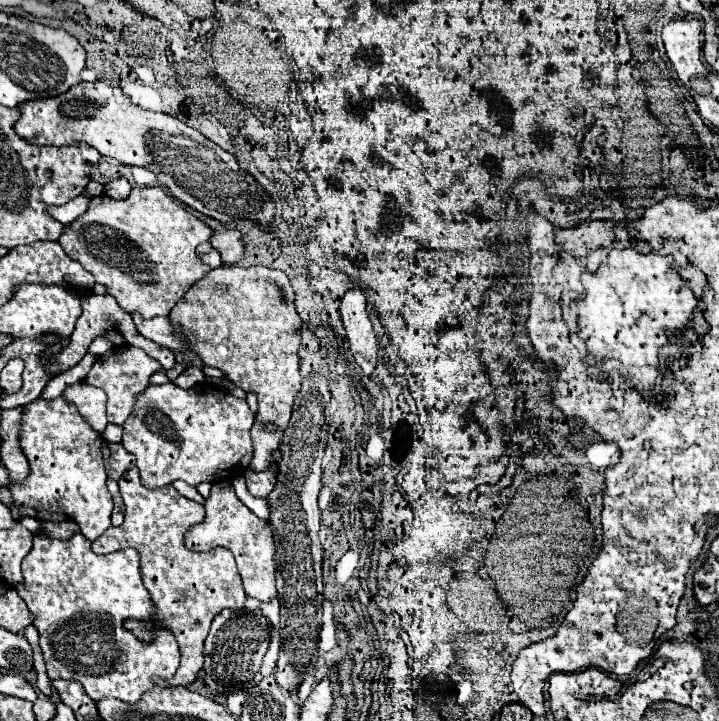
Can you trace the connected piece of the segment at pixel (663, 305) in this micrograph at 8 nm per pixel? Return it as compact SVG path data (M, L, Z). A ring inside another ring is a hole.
M627 246L625 250L611 250L609 262L601 266L597 274L583 274L583 286L585 294L577 294L573 304L579 308L579 330L577 334L587 340L589 356L587 364L595 366L601 360L617 358L623 362L623 366L629 368L629 378L633 382L643 382L643 394L651 396L651 388L657 376L657 364L661 356L677 356L681 350L681 336L689 330L689 316L693 314L693 308L697 306L697 298L687 288L687 284L681 280L679 274L675 274L669 268L671 256L639 256L633 246ZM663 328L677 328L673 334L667 334Z

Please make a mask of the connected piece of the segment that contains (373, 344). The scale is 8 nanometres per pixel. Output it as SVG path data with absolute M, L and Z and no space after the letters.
M351 288L341 300L341 318L347 330L351 352L365 374L371 374L377 364L377 338L365 310L367 300L361 288Z

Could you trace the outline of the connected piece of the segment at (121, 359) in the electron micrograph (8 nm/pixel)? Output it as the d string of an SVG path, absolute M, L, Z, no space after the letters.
M123 344L123 346L115 346L107 354L99 356L95 360L93 368L89 370L89 374L85 376L85 382L101 388L107 394L107 420L113 424L123 424L133 410L137 394L141 394L147 388L151 374L157 372L159 368L161 368L161 364L157 360L153 360L151 356L147 356L143 350Z

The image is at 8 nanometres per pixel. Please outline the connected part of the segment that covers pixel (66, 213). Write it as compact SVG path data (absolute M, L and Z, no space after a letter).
M81 194L73 198L71 202L67 202L65 206L49 206L47 212L59 220L63 226L69 226L73 220L77 220L77 216L81 216L87 210L90 199Z

